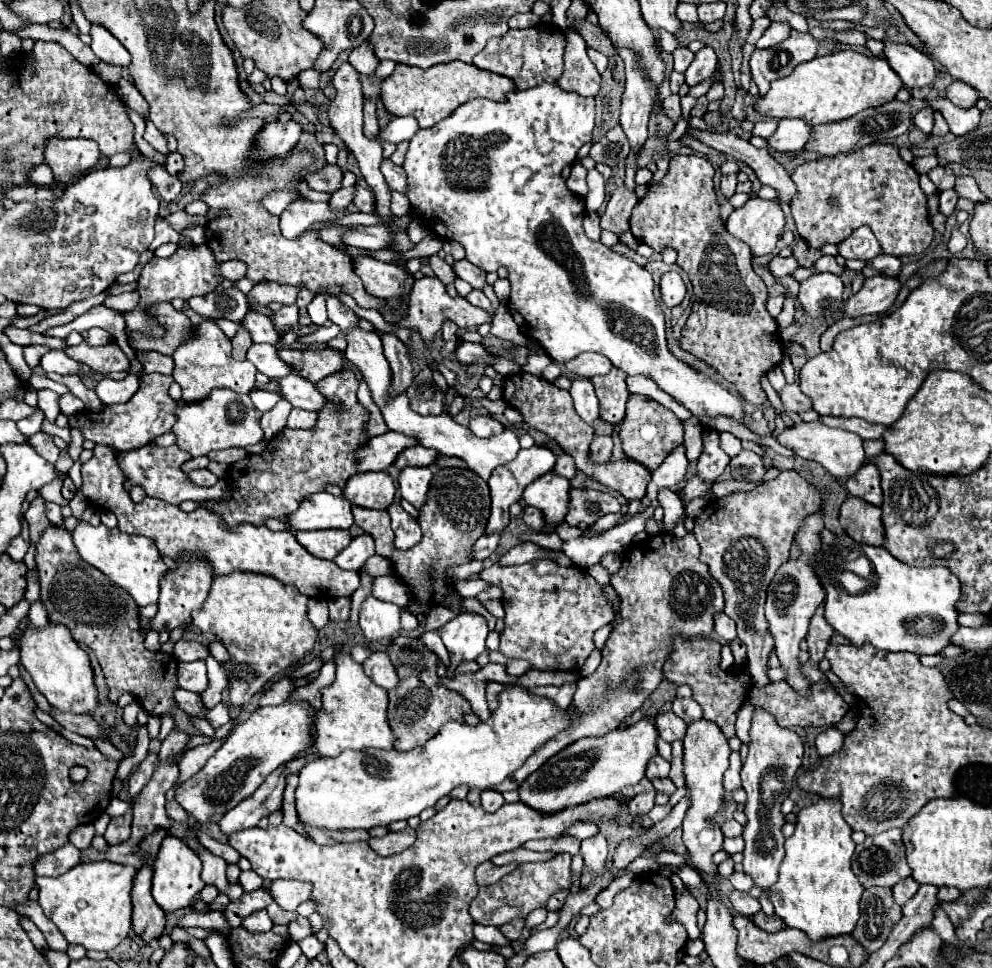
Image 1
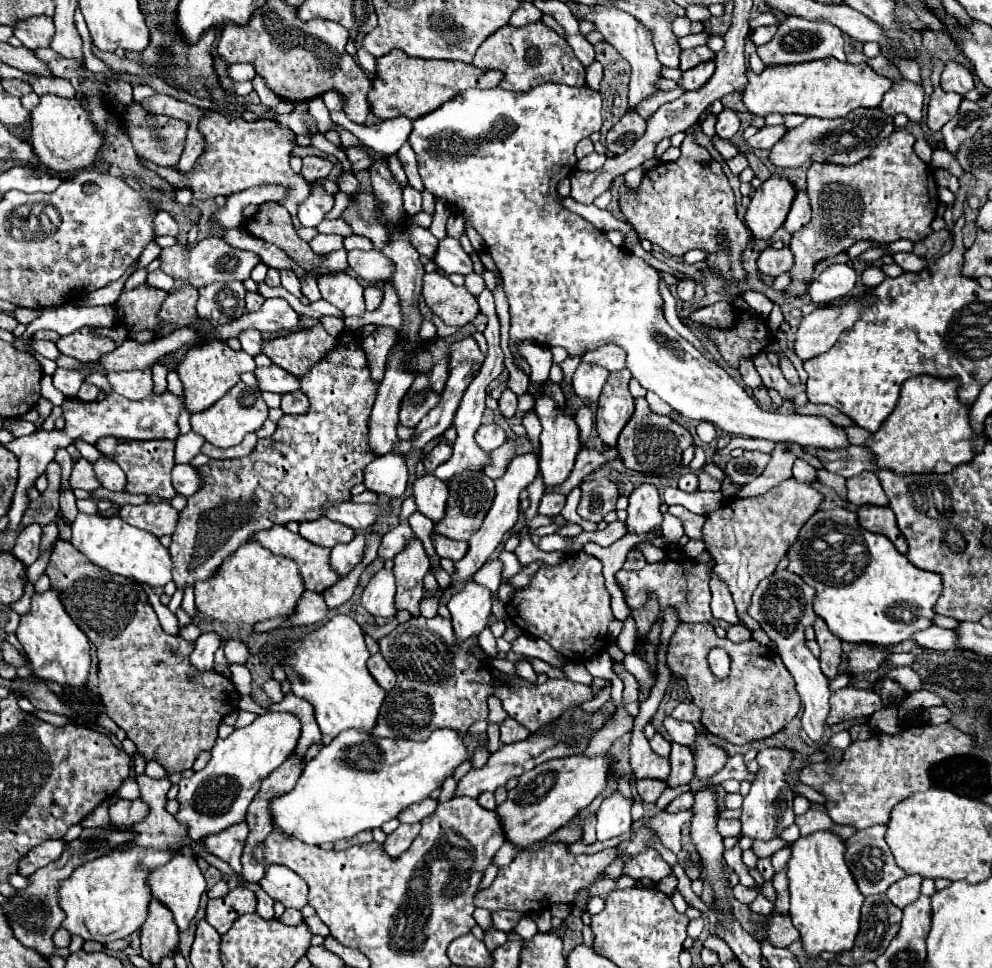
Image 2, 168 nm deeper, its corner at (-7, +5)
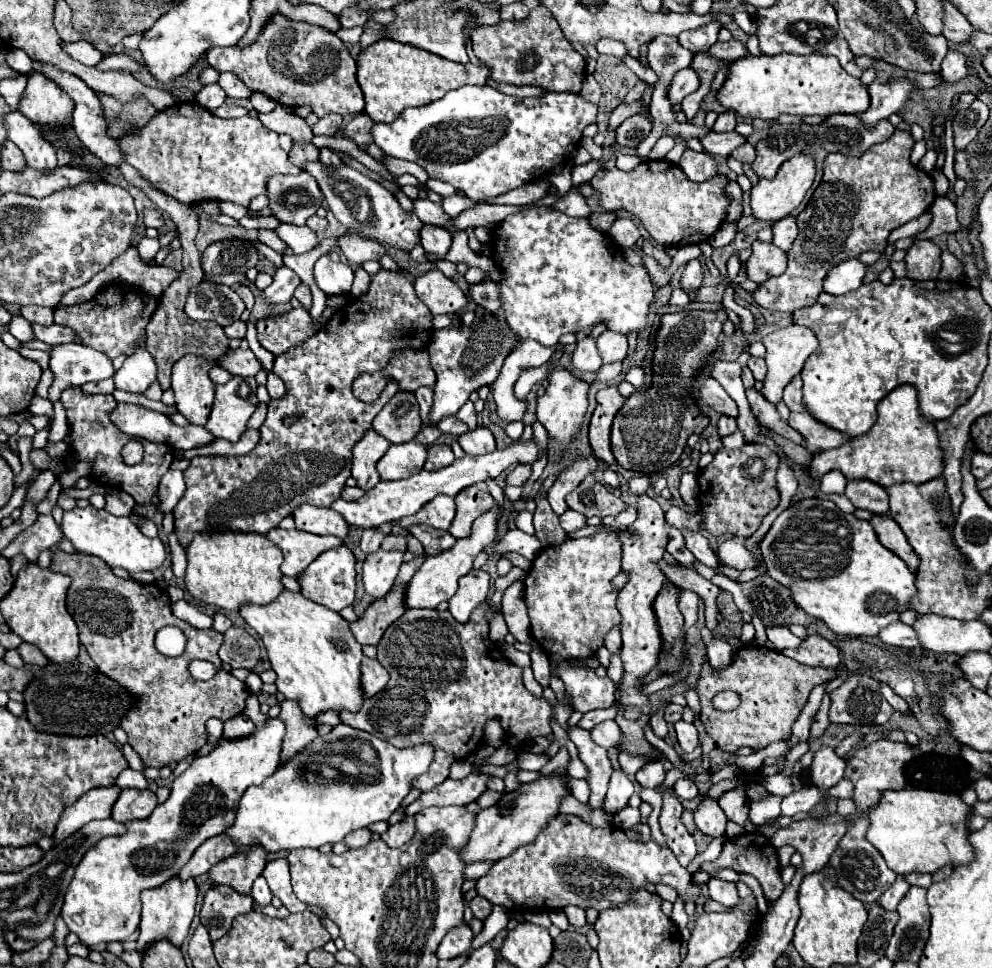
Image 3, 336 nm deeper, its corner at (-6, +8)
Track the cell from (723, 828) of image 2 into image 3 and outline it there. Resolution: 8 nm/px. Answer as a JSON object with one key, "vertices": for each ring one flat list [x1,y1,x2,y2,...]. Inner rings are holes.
{"vertices":[[705,796,703,802,695,810,695,824,703,834,709,834,715,838,725,832,727,816,723,814,723,810,719,808,719,804,713,798]]}

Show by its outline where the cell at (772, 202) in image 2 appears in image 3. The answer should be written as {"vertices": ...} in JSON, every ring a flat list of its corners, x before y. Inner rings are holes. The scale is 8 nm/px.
{"vertices":[[797,154,789,160,785,160,785,164,781,164,777,176,771,182,759,182,751,188,751,208,753,208,753,216,765,222,777,222,781,218,785,218,787,214,791,214,805,198,805,192,811,188,813,180,815,180,815,158,811,154]]}

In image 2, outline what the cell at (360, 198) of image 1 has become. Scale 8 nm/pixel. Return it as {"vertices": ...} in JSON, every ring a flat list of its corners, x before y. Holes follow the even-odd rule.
{"vertices":[[342,173,338,183,340,183,340,191,344,191,344,193,352,195,354,191,360,191,360,181,354,175,350,175,350,173]]}

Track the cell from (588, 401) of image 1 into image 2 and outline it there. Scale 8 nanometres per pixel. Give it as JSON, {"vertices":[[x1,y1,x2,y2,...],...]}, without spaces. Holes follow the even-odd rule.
{"vertices":[[580,363,580,367,574,373,574,379,572,379,574,393,586,403,598,403,606,379,608,379,606,369,588,365,588,363]]}

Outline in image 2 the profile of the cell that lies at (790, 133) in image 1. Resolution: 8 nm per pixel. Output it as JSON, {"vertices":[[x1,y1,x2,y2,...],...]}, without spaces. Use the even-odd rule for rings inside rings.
{"vertices":[[764,125,752,139,748,139,748,145,752,149,770,149,774,147,774,143,778,143,778,139,782,139,782,135,786,135,786,127,784,125,776,125,776,127,768,127]]}

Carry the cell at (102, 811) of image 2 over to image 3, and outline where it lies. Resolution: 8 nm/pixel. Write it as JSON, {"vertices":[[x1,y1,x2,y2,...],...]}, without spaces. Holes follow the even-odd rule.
{"vertices":[[115,784,109,788,91,788,89,792,85,792,85,796,81,796,81,800,77,800,77,804,65,808,65,814,61,814,61,820,57,822,53,834,53,846,61,844,61,840,83,828,87,822,97,818,109,818,111,808,119,798,119,792,121,788]]}

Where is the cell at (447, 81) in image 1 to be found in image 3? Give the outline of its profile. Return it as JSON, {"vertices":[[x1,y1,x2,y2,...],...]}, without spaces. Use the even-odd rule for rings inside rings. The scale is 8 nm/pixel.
{"vertices":[[379,40,369,48,361,48,357,58,357,82,365,94,365,112,373,122,393,122,409,106,425,106,443,98,449,90,465,84,483,86,489,70,475,64,449,62,437,54,413,48,395,40]]}

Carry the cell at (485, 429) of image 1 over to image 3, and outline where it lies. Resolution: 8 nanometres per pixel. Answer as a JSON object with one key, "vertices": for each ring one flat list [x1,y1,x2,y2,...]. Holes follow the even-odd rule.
{"vertices":[[479,426,471,432,461,434,457,442,467,454,473,454,473,456,481,456,481,454,487,454,487,452,495,450,495,438,485,426]]}

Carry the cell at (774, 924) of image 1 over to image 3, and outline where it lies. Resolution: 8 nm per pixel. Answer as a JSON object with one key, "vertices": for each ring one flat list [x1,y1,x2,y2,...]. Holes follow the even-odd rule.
{"vertices":[[753,830,753,832,743,832,741,836,733,838,733,840,727,840,723,844,723,850,719,854,717,860,713,862,704,862,701,865,701,870,709,872,709,874,715,874,717,870,723,870,723,868,733,868,735,872,745,872,745,874,751,874,759,880,761,888,765,890,767,894,767,900,773,902,777,900,777,896,781,896,783,892,783,882,781,882,781,870,779,870,779,858,777,858,777,850,775,846,771,844,771,840,761,834,759,830]]}

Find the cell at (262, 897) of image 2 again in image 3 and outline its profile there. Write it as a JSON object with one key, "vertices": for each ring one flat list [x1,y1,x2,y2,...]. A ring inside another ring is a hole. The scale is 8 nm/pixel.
{"vertices":[[259,876,259,878,255,880,255,884,253,884,253,892,251,892,251,898,253,898,257,904,261,904,261,906,271,904,273,894,271,894,271,890,269,890,269,886,267,886,267,882,265,882,263,876]]}

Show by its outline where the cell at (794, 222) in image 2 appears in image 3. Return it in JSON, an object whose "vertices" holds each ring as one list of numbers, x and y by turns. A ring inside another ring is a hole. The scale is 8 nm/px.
{"vertices":[[791,216,781,218,781,222,775,222,771,230,773,230,773,240,771,242,777,248,781,248,783,252,789,252,793,240,797,236,797,222,795,222,795,218,791,218]]}

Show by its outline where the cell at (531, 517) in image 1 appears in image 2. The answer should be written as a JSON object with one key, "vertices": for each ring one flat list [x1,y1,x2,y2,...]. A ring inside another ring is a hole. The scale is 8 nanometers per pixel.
{"vertices":[[544,493,538,505,540,515,558,515,566,503,566,497,560,493]]}

